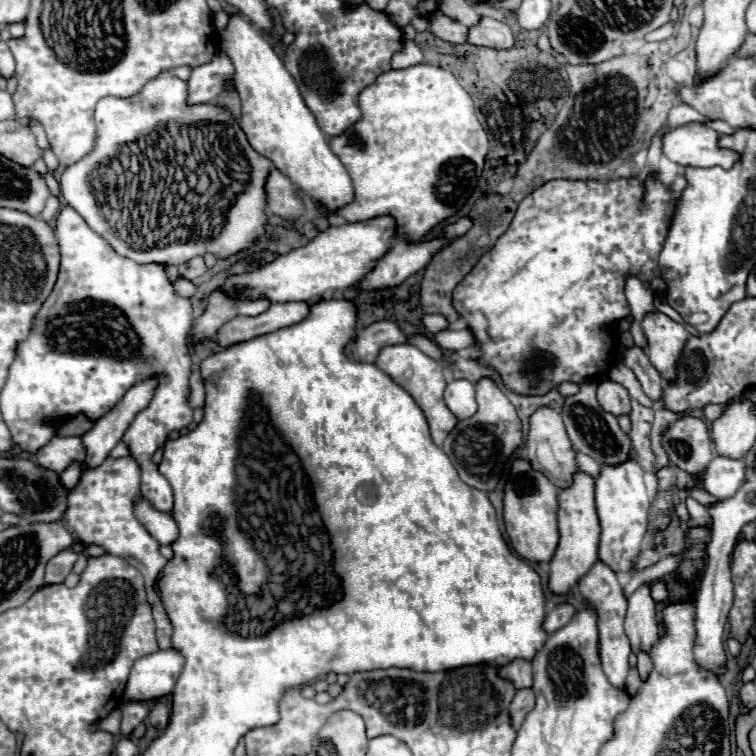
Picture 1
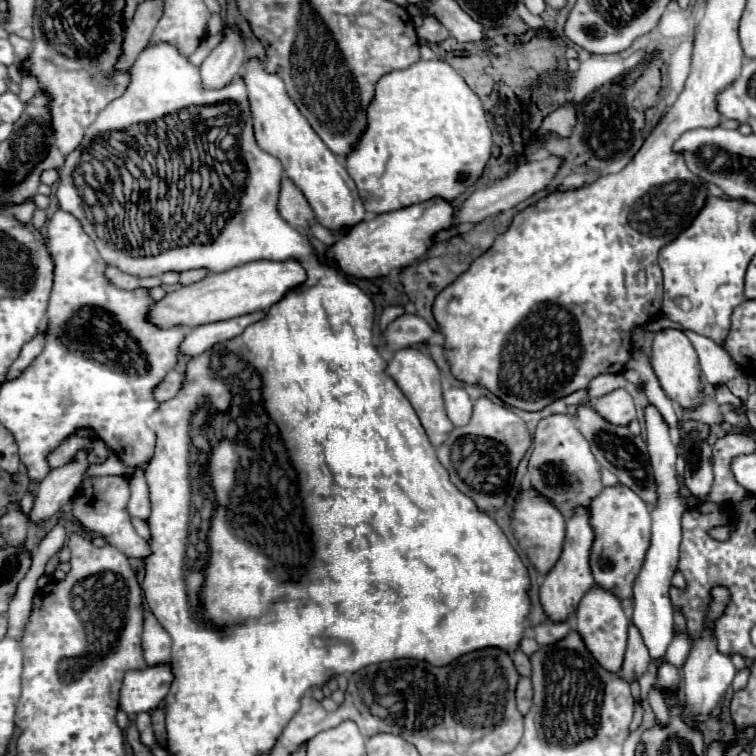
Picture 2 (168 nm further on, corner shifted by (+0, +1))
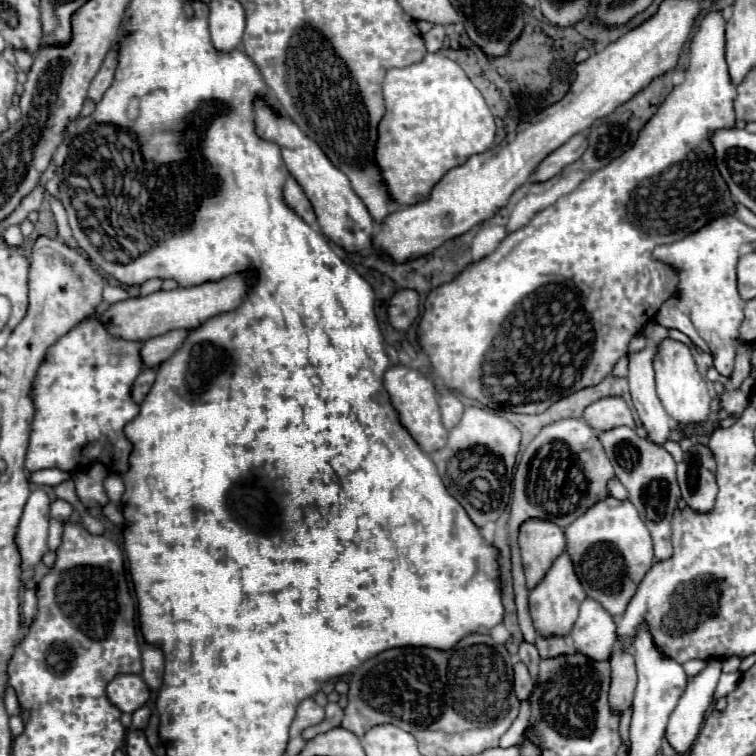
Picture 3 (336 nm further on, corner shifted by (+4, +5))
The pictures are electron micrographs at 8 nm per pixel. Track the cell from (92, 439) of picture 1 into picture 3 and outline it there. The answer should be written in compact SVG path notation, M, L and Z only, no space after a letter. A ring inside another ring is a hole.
M36 488L24 506L24 514L16 532L16 544L22 554L22 580L28 588L36 586L32 580L32 570L48 550L46 538L50 504L52 500L48 498L48 494L42 488Z

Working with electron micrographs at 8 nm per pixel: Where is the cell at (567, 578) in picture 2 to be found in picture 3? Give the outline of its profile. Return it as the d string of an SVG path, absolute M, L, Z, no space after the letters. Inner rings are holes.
M568 552L560 554L548 574L542 578L542 582L530 590L530 616L536 626L536 632L542 636L564 636L572 630L576 618L578 618L578 608L582 600L586 598L584 588L580 586L580 580L576 578L572 558Z

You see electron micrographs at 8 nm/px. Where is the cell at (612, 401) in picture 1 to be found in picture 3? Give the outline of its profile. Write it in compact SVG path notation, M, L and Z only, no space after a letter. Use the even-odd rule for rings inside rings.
M608 396L608 398L596 400L594 404L590 404L584 410L584 420L596 432L604 432L604 430L610 430L616 426L634 428L632 412L630 412L628 404L624 402L624 398L620 398L620 396Z

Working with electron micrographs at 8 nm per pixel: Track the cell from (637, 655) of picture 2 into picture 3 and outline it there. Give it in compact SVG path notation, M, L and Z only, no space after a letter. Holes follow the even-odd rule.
M616 646L610 656L612 666L612 684L610 684L610 706L618 712L624 712L632 704L636 688L636 666L630 650Z

